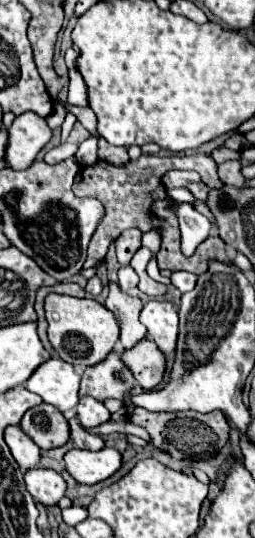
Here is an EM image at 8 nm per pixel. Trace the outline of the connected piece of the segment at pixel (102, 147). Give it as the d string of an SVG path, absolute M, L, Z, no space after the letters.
M95 131L93 137L97 137L97 141L99 141L99 159L103 159L107 163L113 163L113 165L123 165L123 163L129 161L129 155L127 155L125 147L115 147L115 145L107 143L101 135L97 135L97 131Z

